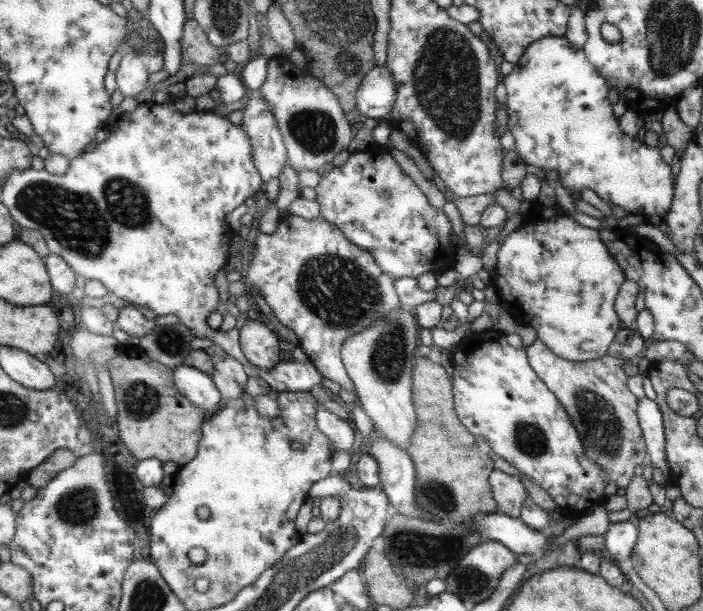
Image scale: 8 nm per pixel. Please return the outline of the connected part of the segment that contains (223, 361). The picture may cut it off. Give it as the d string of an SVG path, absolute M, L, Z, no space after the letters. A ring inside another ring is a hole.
M227 353L223 358L214 361L213 381L221 392L222 400L238 400L245 393L248 376L245 366Z

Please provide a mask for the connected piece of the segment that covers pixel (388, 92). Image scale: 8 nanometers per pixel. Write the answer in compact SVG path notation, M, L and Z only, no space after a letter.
M376 66L357 91L357 109L367 118L386 118L396 102L396 86L385 66Z

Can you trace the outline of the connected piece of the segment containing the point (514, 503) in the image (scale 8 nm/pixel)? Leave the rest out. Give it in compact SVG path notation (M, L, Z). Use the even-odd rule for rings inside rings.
M494 468L490 473L489 482L492 485L493 496L496 498L499 512L512 518L518 518L524 502L530 500L520 478Z

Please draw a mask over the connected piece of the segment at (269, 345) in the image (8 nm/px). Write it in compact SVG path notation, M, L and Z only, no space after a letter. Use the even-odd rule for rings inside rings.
M263 317L256 320L248 318L239 330L239 340L244 357L256 368L273 370L280 364L280 340L266 326Z

